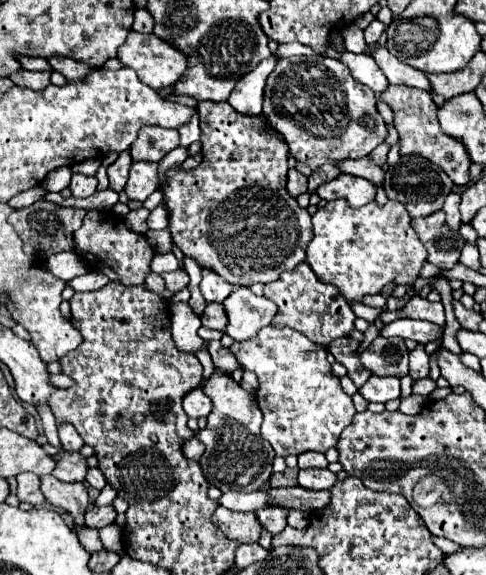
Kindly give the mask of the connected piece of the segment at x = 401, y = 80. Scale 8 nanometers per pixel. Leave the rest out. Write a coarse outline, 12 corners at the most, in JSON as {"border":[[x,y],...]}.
{"border":[[383,46],[373,58],[391,84],[421,88],[437,106],[447,98],[433,92],[421,70],[391,56]]}

